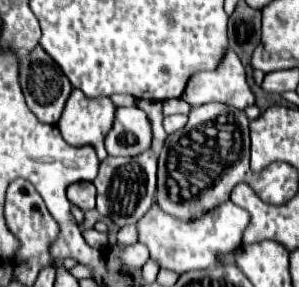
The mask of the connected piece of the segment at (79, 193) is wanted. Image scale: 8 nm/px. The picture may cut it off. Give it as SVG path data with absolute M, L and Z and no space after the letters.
M73 183L67 187L67 199L81 211L95 209L95 185L93 183Z

